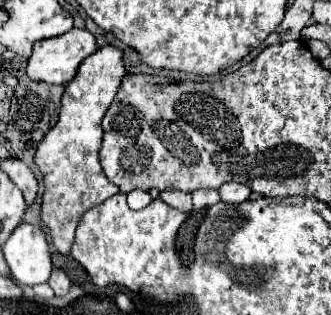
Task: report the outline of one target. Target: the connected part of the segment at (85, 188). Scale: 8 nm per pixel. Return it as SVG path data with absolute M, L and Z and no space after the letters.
M106 45L92 53L84 63L80 63L76 77L66 85L62 95L62 107L58 123L44 135L40 141L34 163L44 177L44 193L42 193L42 223L48 227L52 245L68 255L74 241L74 231L80 217L94 205L112 197L120 189L112 185L112 181L104 175L100 165L100 145L102 145L102 117L110 107L120 79L126 75L122 51Z

